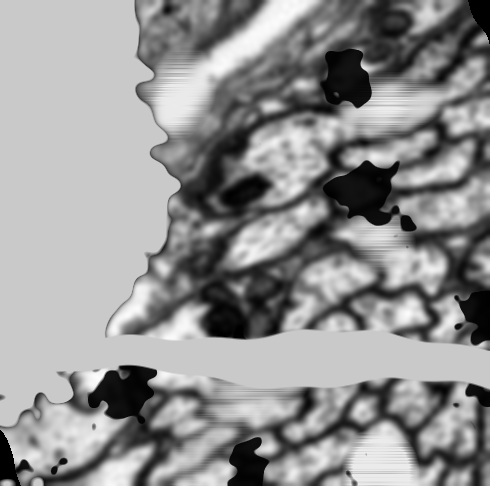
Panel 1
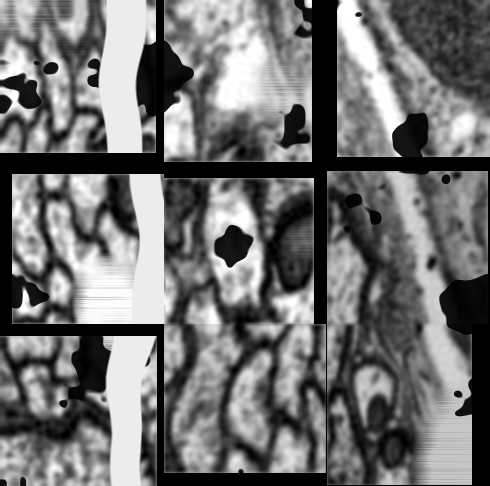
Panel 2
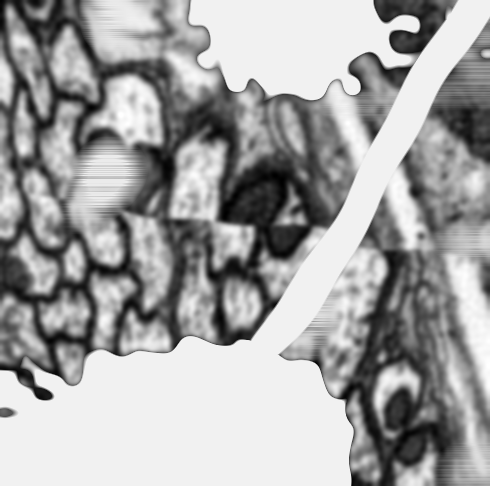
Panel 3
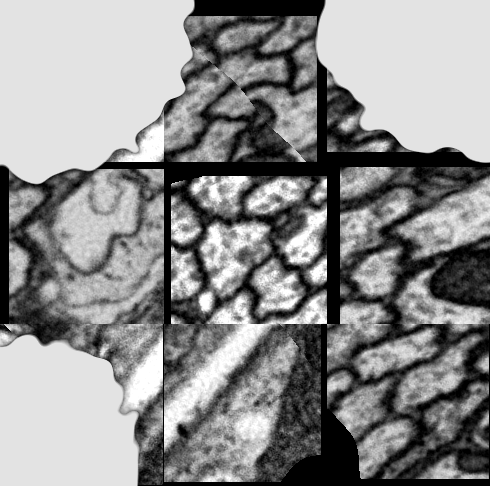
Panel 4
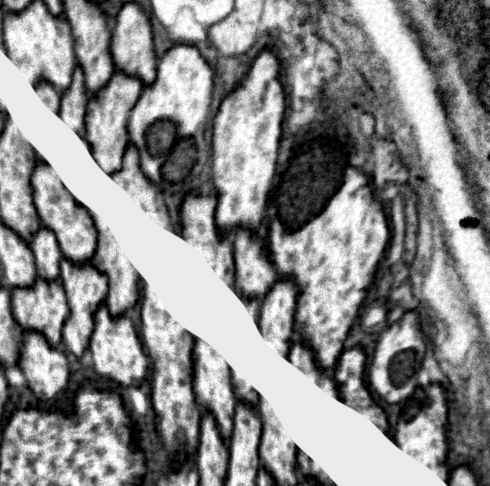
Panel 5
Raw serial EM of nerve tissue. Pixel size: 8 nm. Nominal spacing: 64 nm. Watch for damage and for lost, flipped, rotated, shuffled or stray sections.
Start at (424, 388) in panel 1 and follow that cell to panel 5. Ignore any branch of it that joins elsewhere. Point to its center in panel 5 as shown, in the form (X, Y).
(45, 306)

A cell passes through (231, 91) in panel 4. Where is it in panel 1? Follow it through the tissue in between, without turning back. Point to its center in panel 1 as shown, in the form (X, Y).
(268, 410)

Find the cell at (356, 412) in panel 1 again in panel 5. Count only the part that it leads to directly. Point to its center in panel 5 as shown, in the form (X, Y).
(47, 252)

